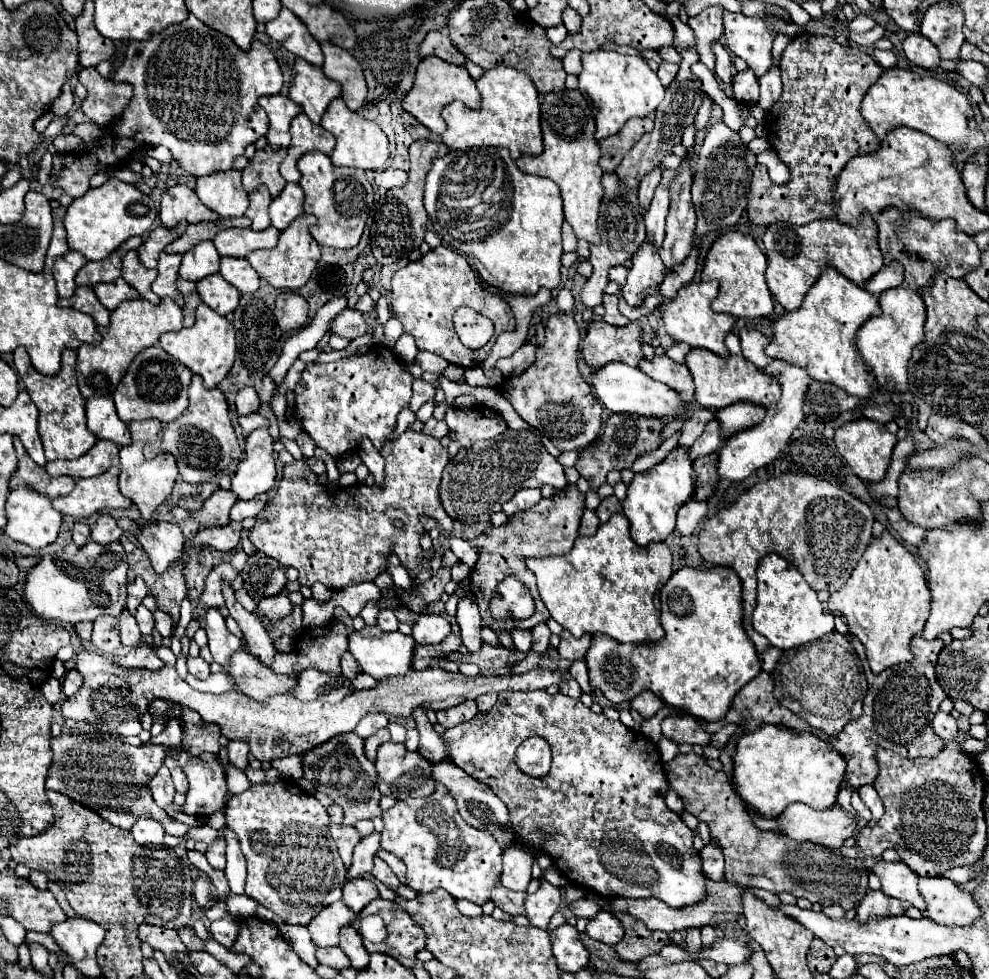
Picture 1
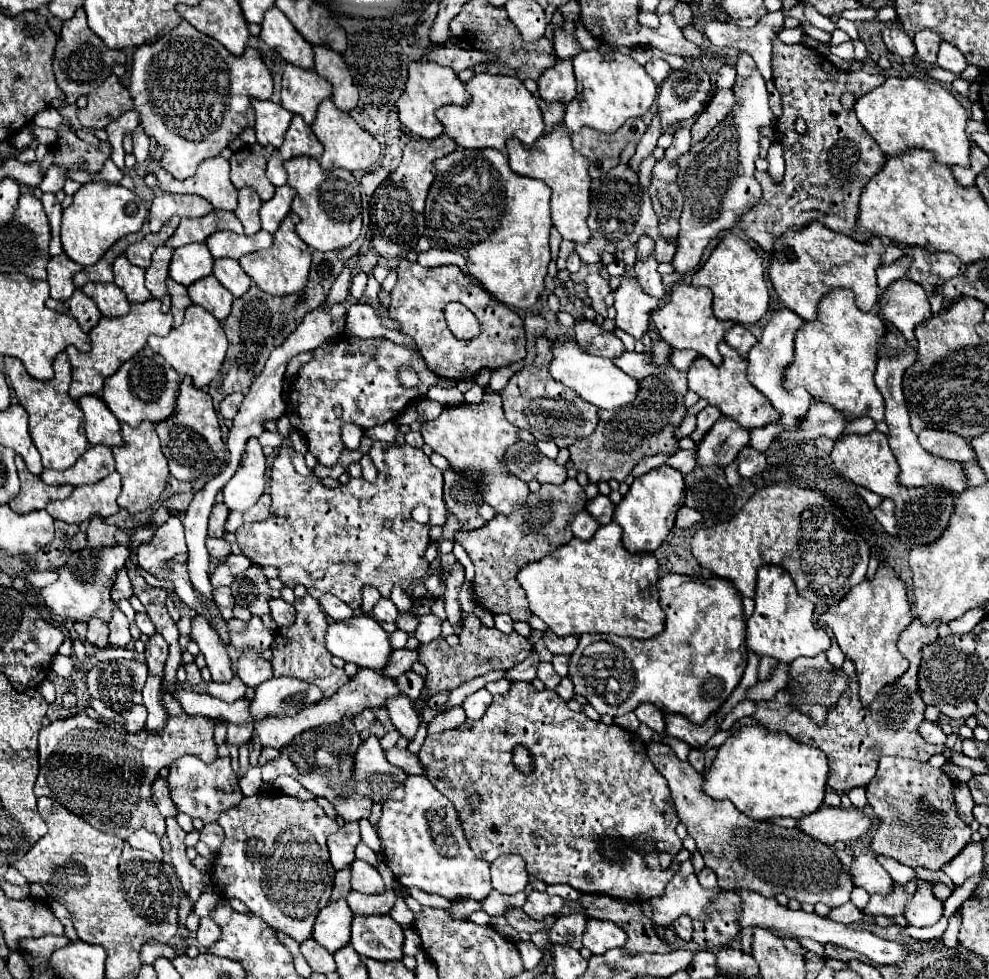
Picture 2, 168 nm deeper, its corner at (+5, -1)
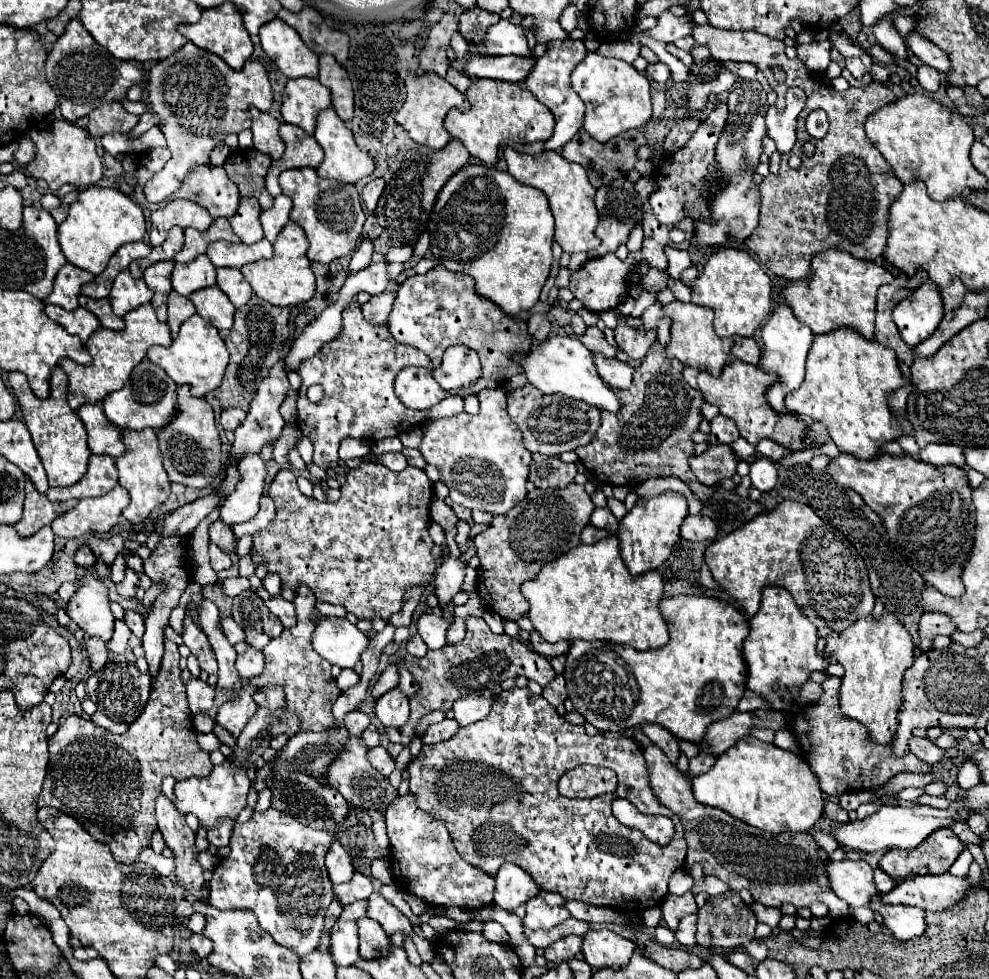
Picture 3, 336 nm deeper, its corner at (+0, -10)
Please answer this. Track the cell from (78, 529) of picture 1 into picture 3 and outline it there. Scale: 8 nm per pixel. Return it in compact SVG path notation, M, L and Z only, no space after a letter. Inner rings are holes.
M81 546L81 548L77 550L77 554L75 554L75 564L77 564L77 566L89 568L89 566L93 566L95 562L97 562L97 560L95 560L95 554L91 552L89 546Z

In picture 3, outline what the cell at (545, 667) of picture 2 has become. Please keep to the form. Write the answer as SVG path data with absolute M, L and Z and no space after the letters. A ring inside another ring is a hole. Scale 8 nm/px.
M483 618L467 620L467 636L463 642L439 648L439 650L429 650L423 658L413 658L407 654L403 660L405 660L409 672L415 676L415 680L419 680L421 692L409 700L409 704L411 704L409 722L403 728L385 728L389 740L401 742L401 744L411 742L411 738L415 736L415 726L419 724L419 720L423 716L427 716L433 710L447 712L449 708L453 708L453 704L459 698L463 698L467 694L479 694L479 690L483 690L483 688L493 690L495 684L501 684L503 680L517 678L517 676L535 680L543 688L549 686L551 680L555 678L555 670L551 668L551 664L545 656L537 654L527 644L523 644L521 640L515 640L507 634L493 634Z

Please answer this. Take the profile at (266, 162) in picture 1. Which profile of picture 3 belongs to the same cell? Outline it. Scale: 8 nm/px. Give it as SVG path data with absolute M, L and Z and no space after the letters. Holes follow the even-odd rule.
M255 148L237 150L225 162L225 170L229 178L239 186L239 194L255 196L263 210L269 210L273 206L273 196L265 190L265 174L271 162L273 162L271 156Z

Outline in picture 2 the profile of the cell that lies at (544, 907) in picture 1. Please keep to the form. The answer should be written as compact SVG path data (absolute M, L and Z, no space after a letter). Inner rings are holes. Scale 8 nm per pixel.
M532 891L524 903L524 913L530 915L536 921L542 921L548 915L558 915L562 909L564 901L560 897L550 897L548 893L540 893L540 891Z

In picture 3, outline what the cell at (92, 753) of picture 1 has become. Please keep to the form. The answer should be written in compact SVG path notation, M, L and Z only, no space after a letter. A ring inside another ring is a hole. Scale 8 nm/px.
M165 638L165 654L161 662L159 676L153 678L153 688L149 702L145 710L141 712L139 720L131 724L131 728L117 736L111 734L105 728L95 726L91 720L69 716L59 730L49 738L49 766L47 776L43 782L43 790L39 794L39 808L53 806L67 816L75 818L85 830L99 842L107 844L113 852L113 858L117 862L137 862L139 848L145 848L151 844L151 836L157 830L155 820L155 798L161 792L161 780L165 776L175 776L177 780L187 778L205 778L213 770L209 752L205 752L197 742L197 730L191 722L191 710L187 706L187 694L185 694L185 682L181 680L181 668L179 668L179 650L177 644Z

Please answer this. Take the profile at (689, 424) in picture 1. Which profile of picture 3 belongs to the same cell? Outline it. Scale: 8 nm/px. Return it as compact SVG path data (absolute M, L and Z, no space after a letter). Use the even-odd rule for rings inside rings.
M717 414L711 420L711 436L715 436L721 444L733 444L739 438L739 432L737 432L737 426L733 420Z

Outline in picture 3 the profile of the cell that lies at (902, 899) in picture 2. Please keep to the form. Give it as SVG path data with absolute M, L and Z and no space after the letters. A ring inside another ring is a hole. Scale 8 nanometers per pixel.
M949 872L939 876L913 876L899 882L893 890L881 894L885 906L917 906L923 910L943 910L957 904L973 886L967 878L955 878Z

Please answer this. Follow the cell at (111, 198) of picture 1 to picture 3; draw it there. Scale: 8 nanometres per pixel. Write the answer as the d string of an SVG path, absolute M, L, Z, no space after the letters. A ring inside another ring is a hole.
M89 186L79 192L79 200L69 206L69 214L59 226L59 244L67 258L67 262L85 268L91 274L101 274L109 262L109 258L115 254L115 250L123 244L137 242L145 236L147 224L145 216L129 196L125 196L117 188L101 188L101 186Z

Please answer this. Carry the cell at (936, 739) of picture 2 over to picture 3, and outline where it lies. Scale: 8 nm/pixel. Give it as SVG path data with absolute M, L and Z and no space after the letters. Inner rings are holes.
M911 738L909 740L909 750L923 762L929 762L929 764L935 764L935 762L941 762L943 756L945 756L945 750L935 746L929 738Z

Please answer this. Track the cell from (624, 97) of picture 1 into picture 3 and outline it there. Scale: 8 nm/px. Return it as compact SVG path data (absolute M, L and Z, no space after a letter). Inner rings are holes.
M589 52L585 60L573 70L571 86L581 96L587 108L583 128L599 142L609 142L625 130L641 128L651 118L649 80L623 60Z

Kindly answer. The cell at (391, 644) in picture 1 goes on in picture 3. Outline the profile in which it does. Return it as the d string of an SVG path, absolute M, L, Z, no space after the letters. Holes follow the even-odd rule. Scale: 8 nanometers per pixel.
M321 618L317 620L315 632L313 632L313 650L329 660L331 664L337 664L341 668L355 668L355 664L361 660L361 654L369 648L369 636L361 632L357 626L353 626L347 618Z

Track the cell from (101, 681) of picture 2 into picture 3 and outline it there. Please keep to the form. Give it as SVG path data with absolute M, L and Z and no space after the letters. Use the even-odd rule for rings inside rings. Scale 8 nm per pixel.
M107 662L87 680L87 694L97 704L97 710L107 714L115 722L125 722L125 724L131 724L139 718L149 700L149 692L151 692L151 676L139 672L135 664L113 666L113 662Z

